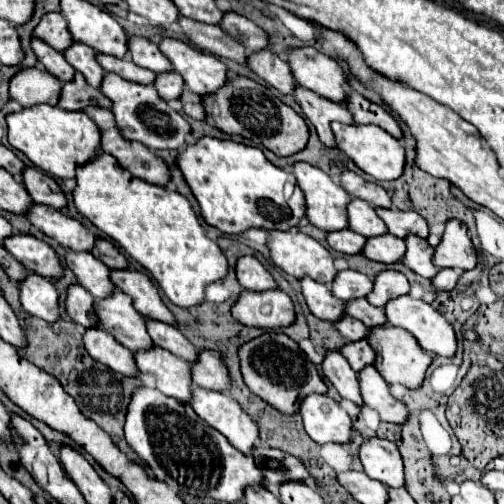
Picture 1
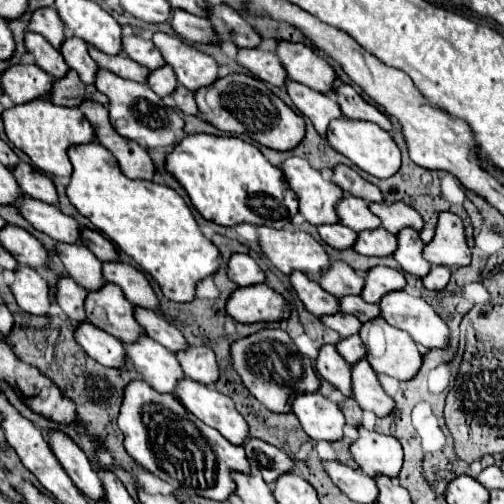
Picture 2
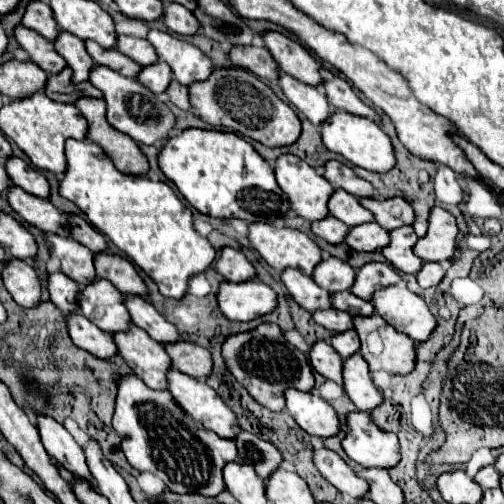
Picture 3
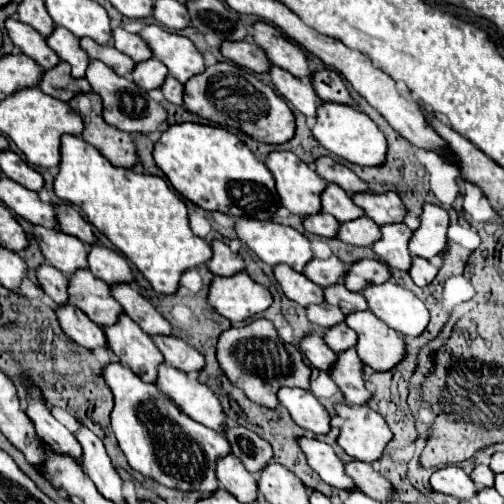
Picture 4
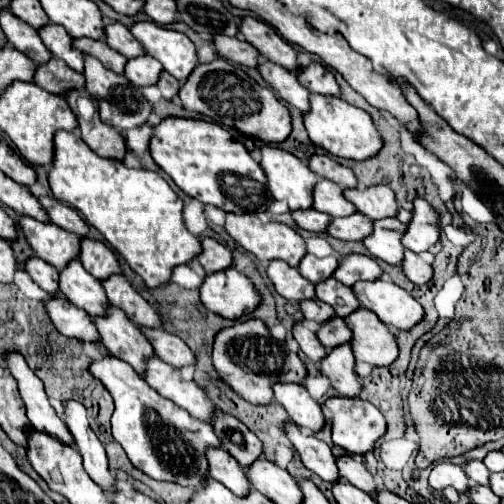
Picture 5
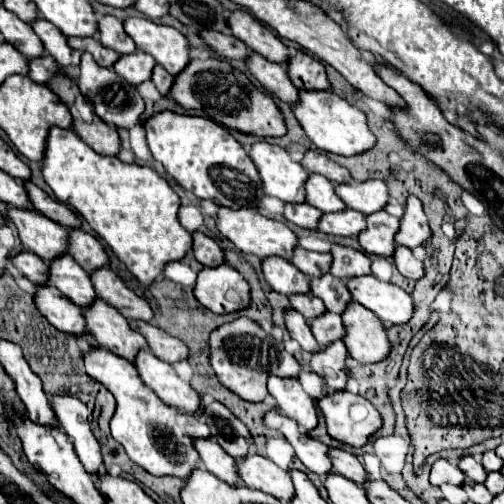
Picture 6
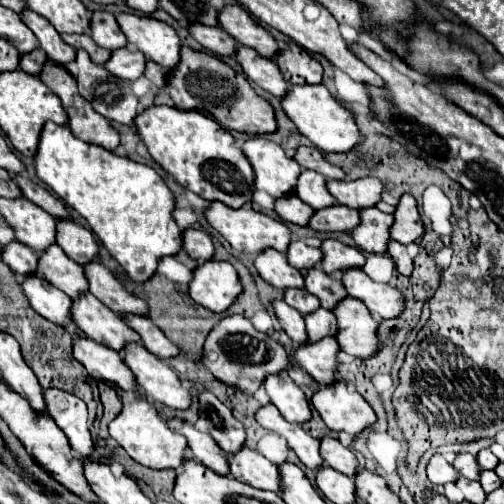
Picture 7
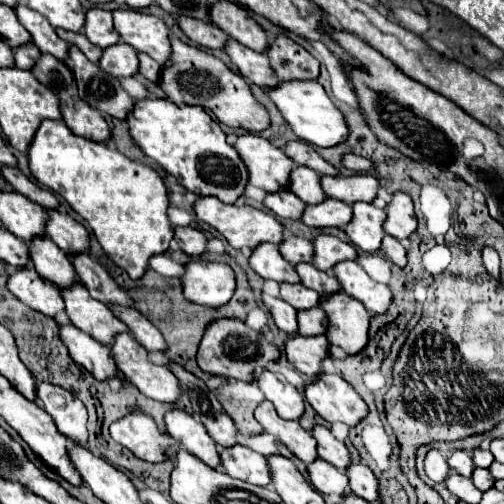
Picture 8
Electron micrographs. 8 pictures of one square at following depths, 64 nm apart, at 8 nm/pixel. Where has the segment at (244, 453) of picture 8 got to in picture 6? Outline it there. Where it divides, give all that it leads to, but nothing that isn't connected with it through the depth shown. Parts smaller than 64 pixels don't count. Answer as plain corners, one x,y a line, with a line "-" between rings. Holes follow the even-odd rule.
250,454
244,460
240,460
238,474
242,478
242,484
248,488
266,492
284,502
290,502
294,496
290,474
260,454

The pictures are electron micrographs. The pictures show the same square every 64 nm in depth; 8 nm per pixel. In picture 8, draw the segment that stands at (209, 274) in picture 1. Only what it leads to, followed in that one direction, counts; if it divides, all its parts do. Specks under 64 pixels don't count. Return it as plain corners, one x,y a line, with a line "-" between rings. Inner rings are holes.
44,120
30,144
28,150
30,172
34,178
50,188
54,194
62,196
92,228
100,246
108,254
108,258
124,268
132,280
138,280
148,270
148,262
156,254
164,254
170,248
170,240
174,238
174,226
168,220
168,192
156,170
142,162
134,162
126,158
122,152
108,148
102,142
92,142
80,136
74,136
64,122

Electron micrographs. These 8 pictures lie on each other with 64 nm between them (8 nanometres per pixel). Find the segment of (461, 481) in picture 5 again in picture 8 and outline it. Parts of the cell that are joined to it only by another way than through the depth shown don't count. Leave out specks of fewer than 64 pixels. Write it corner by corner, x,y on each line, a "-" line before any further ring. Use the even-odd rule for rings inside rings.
430,450
424,460
424,470
432,482
444,482
450,474
450,466
446,458
438,450

